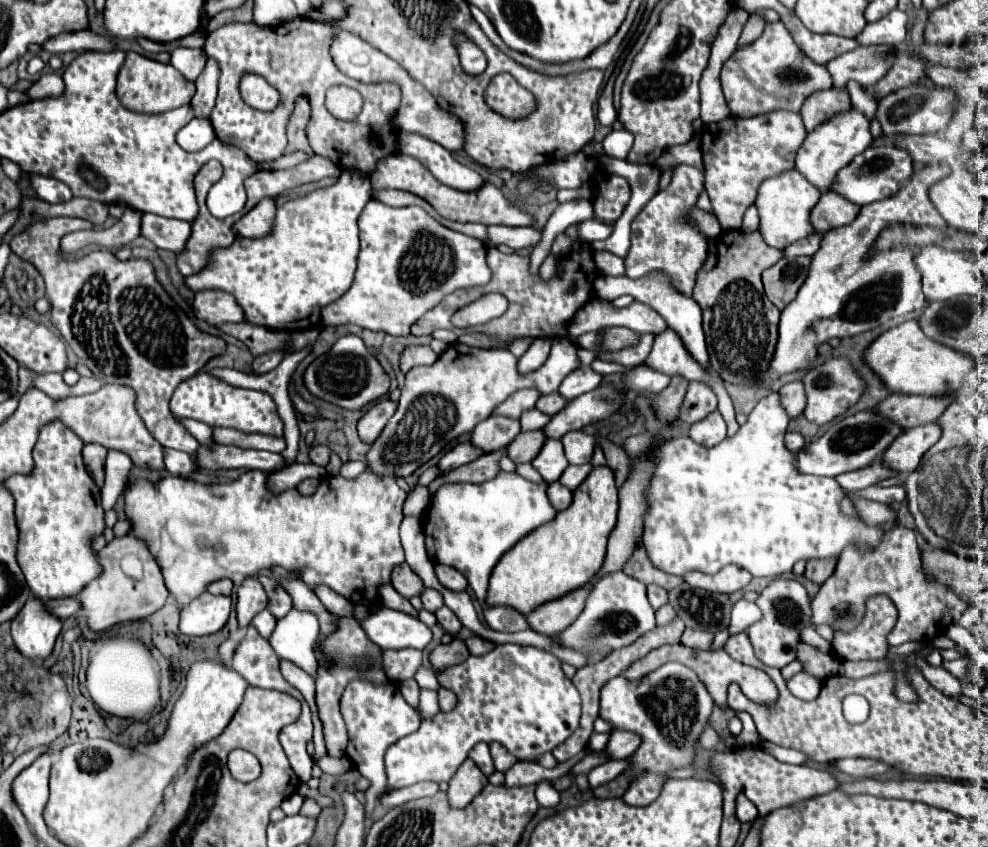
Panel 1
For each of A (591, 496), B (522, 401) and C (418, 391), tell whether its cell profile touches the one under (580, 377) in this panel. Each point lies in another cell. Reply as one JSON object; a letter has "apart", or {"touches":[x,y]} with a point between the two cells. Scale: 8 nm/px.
{"A":"apart","B":"apart","C":{"touches":[565,377]}}

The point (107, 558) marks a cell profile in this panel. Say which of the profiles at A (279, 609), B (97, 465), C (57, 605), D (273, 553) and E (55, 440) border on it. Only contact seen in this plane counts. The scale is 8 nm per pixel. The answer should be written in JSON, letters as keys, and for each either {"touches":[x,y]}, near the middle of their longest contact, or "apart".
{"A":"apart","B":"apart","C":{"touches":[80,603]},"D":{"touches":[155,560]},"E":{"touches":[94,578]}}

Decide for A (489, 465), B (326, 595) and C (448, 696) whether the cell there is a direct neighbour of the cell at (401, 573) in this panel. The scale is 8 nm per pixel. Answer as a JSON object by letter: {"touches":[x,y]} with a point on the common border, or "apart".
{"A":"apart","B":"apart","C":"apart"}

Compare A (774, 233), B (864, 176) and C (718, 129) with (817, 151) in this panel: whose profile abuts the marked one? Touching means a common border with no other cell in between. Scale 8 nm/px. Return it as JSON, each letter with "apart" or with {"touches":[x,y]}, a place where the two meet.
{"A":{"touches":[807,181]},"B":{"touches":[847,165]},"C":{"touches":[799,149]}}

